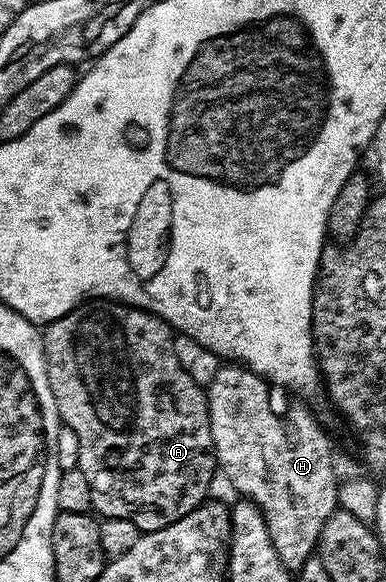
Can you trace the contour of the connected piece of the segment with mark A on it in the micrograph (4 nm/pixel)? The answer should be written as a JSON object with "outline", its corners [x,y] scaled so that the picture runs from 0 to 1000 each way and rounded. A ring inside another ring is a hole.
{"outline":[[[231,517],[194,527],[171,545],[150,545],[137,555],[122,557],[111,564],[109,581],[124,660],[140,675],[158,729],[192,737],[192,751],[202,751],[202,801],[212,813],[223,813],[223,826],[233,833],[238,878],[251,887],[272,892],[316,888],[326,895],[347,895],[347,902],[358,902],[365,916],[407,912],[482,888],[541,856],[539,842],[549,837],[549,821],[562,821],[565,797],[554,758],[544,744],[539,682],[531,667],[518,665],[503,655],[503,648],[492,648],[492,641],[482,641],[482,634],[472,634],[472,625],[461,622],[461,613],[451,608],[451,586],[456,584],[451,564],[427,548],[391,541],[386,534],[370,534],[363,527],[337,527],[326,521]]]}

